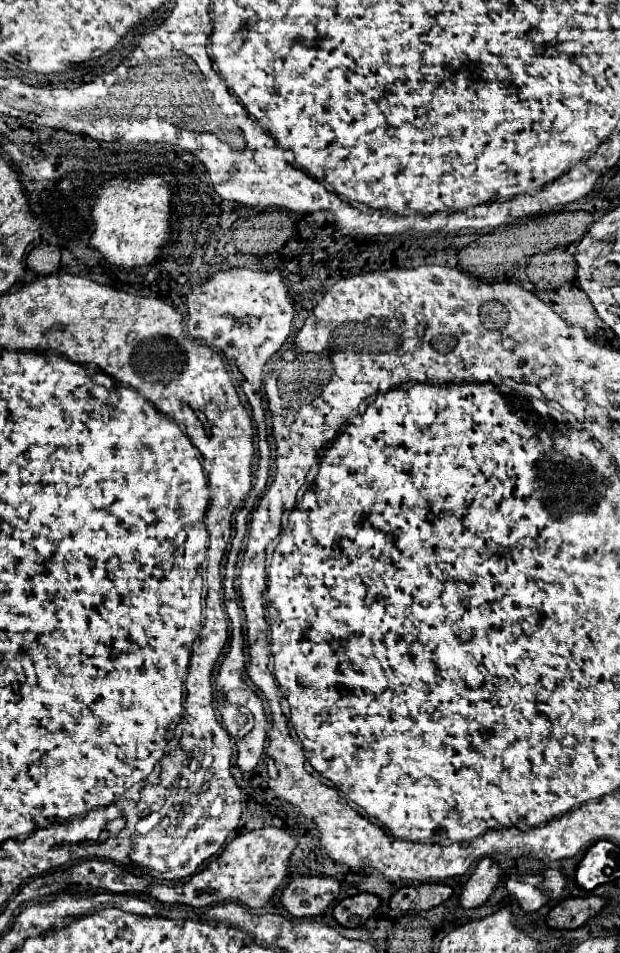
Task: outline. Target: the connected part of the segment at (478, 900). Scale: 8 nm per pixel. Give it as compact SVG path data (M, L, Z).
M484 858L478 862L476 870L472 872L472 876L468 878L468 882L462 888L462 894L458 898L462 908L476 908L482 906L488 896L492 894L492 890L496 888L500 878L500 868L490 860Z

